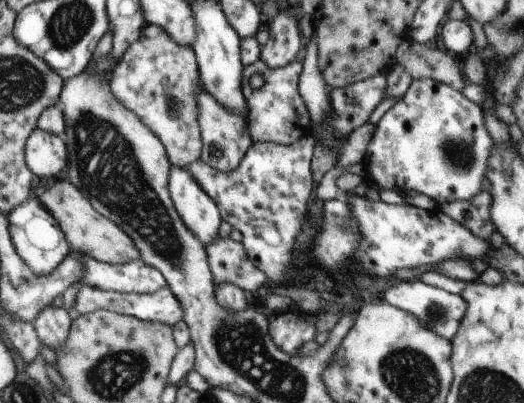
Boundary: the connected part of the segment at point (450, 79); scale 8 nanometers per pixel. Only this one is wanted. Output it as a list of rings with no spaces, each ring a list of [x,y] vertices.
[[[413,40],[403,42],[395,50],[395,58],[397,64],[405,66],[413,79],[433,78],[459,91],[465,87],[459,58],[440,43],[429,45]]]

